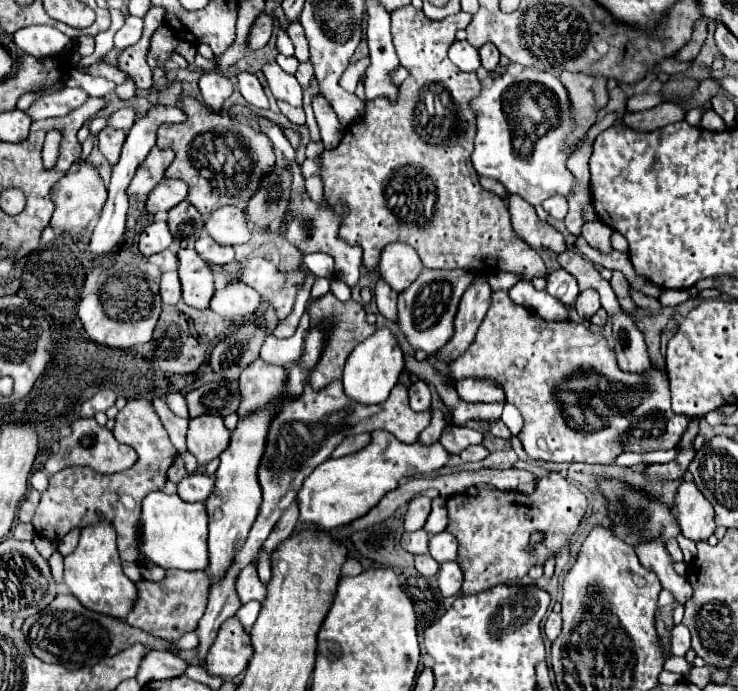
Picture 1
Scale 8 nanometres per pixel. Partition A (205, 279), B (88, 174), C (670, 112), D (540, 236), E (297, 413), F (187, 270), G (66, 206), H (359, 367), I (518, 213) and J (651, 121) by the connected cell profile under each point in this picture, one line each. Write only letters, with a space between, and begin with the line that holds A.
A F
B G
C J
D I
E
H

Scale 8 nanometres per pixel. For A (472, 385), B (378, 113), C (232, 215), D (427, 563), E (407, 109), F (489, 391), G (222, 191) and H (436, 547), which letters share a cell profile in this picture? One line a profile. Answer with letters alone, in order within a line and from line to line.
A F
B E
C
D
G
H

